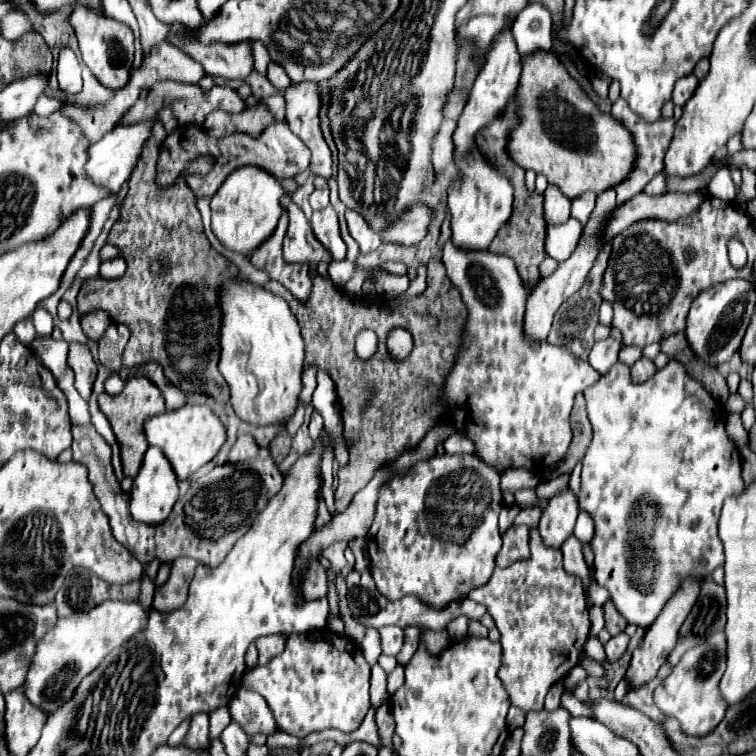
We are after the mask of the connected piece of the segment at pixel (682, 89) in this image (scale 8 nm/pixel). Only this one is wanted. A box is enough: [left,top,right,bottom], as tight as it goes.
[673,75,699,107]

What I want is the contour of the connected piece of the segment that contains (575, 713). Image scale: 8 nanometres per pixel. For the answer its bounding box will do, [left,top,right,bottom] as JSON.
[561,691,593,717]

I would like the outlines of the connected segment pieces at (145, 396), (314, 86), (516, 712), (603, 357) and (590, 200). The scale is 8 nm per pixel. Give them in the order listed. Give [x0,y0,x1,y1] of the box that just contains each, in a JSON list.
[[99,377,165,477],[285,83,331,179],[507,707,525,729],[587,337,621,375],[571,191,597,225]]

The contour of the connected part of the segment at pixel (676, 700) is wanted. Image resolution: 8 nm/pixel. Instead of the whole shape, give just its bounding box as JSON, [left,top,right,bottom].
[655,631,727,735]

